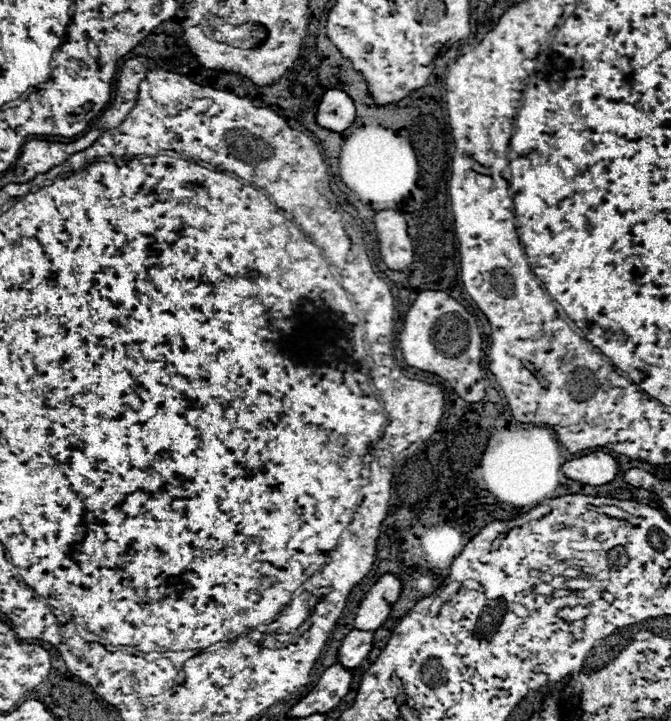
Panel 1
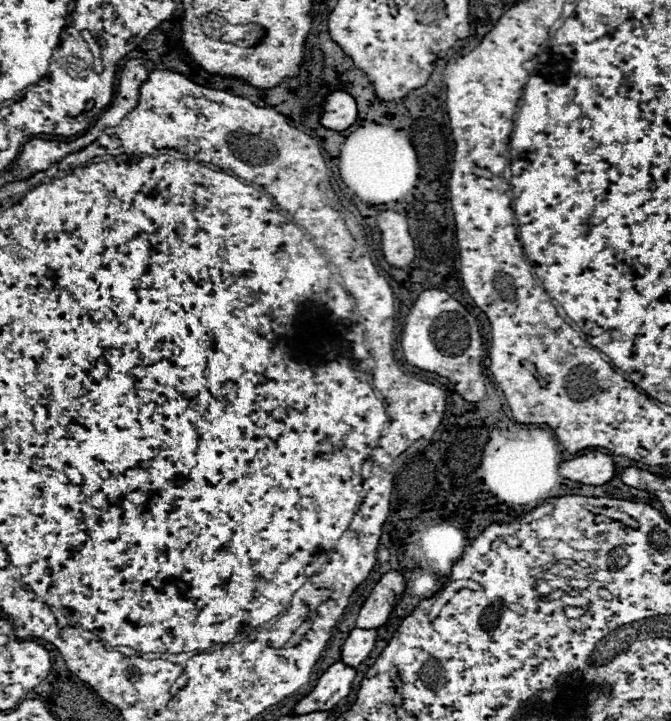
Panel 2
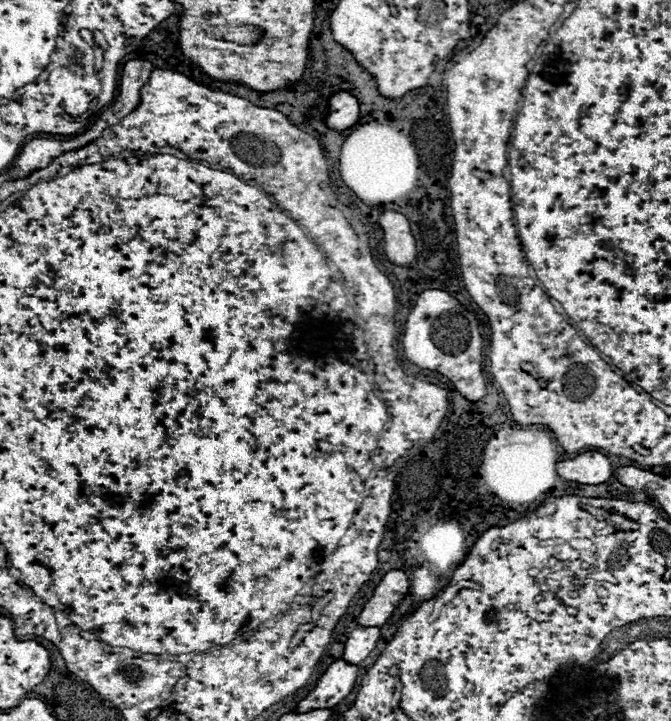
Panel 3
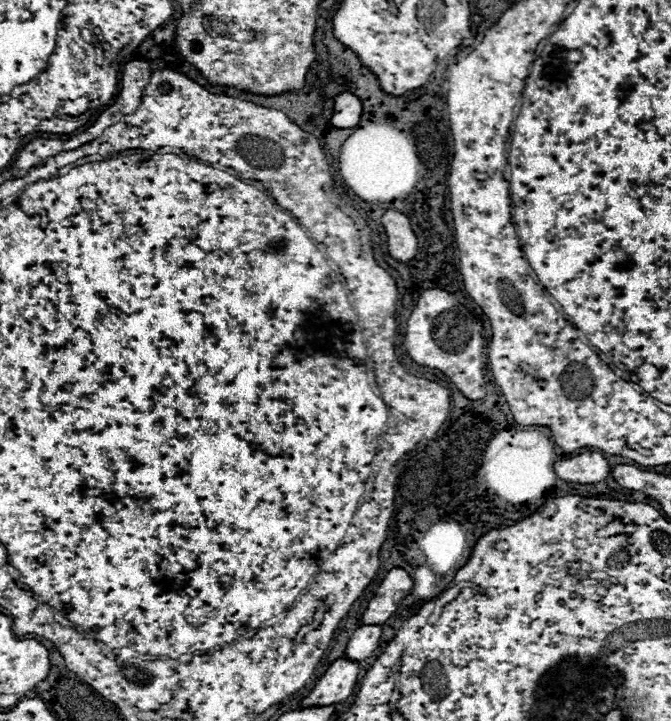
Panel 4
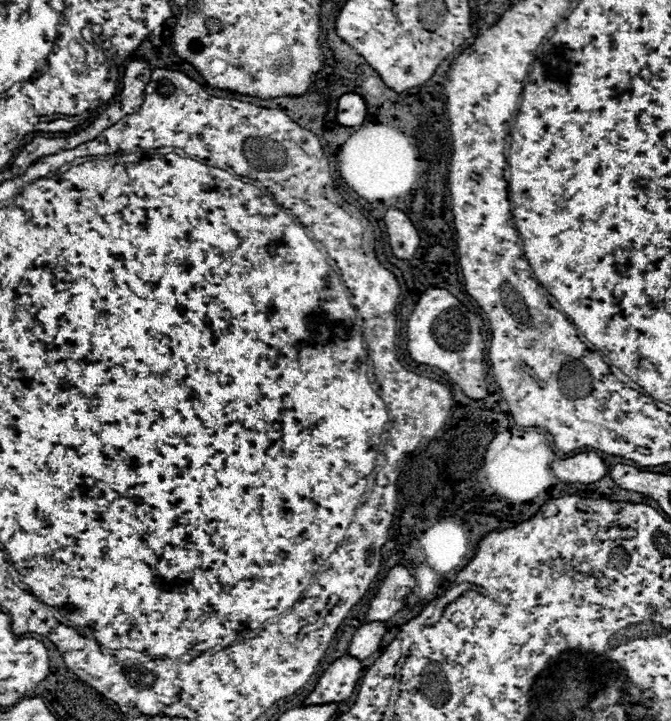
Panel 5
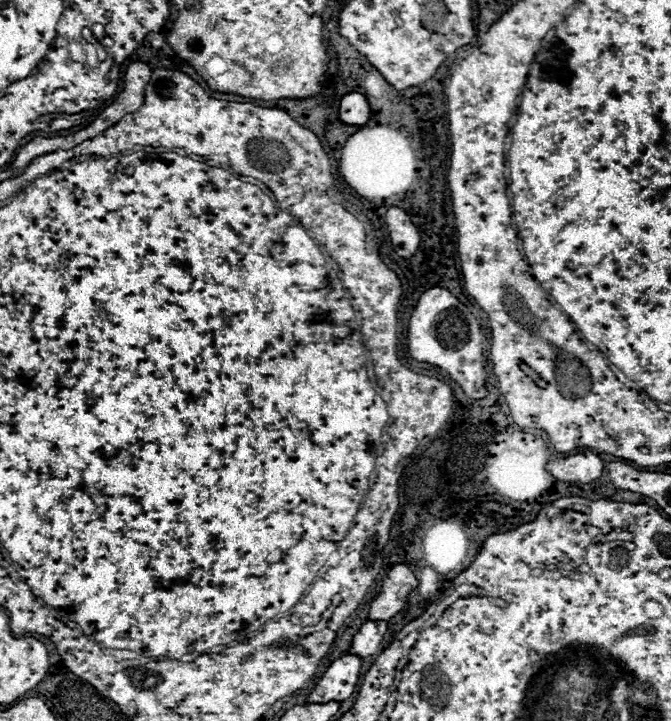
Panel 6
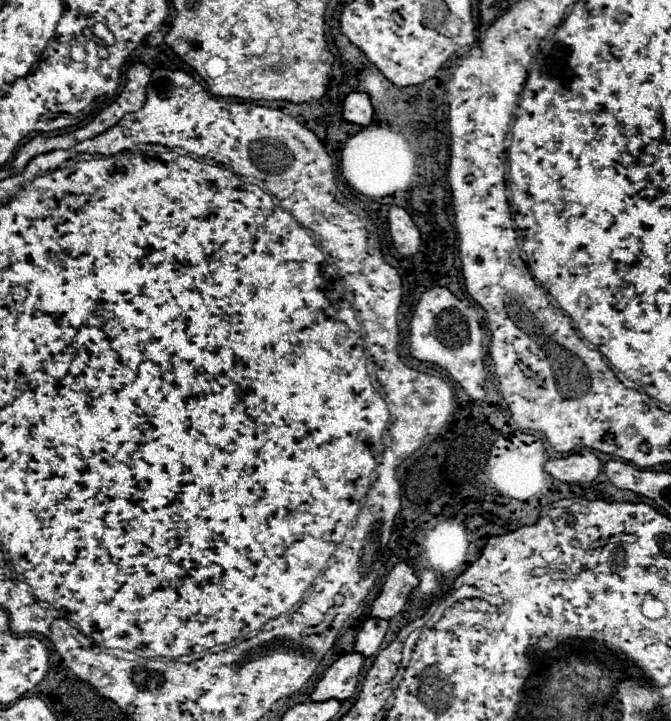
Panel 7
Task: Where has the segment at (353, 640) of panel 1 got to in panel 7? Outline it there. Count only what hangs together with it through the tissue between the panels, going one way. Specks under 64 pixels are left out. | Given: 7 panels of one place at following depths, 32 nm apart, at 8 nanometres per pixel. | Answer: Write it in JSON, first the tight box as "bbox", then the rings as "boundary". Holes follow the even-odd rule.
{"bbox":[354,618,388,656],"boundary":[[[370,618],[364,622],[362,630],[356,636],[354,652],[360,652],[364,656],[374,656],[380,650],[380,644],[384,640],[384,634],[388,632],[388,620],[382,618]]]}

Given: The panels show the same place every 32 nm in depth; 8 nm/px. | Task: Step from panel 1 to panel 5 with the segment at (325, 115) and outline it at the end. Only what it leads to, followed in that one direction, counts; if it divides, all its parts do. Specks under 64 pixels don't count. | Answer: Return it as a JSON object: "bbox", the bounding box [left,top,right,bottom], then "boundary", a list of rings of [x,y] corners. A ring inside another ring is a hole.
{"bbox":[338,94,366,126],"boundary":[[[344,94],[338,100],[338,124],[340,126],[360,126],[366,120],[366,102],[360,94]]]}

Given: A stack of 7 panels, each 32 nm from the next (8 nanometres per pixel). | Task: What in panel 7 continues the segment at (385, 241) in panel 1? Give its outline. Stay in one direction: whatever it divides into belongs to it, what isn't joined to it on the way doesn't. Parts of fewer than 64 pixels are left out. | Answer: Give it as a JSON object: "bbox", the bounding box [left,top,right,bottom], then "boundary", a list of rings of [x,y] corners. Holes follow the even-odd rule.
{"bbox":[388,206,420,256],"boundary":[[[392,206],[388,212],[388,224],[390,224],[390,234],[396,250],[402,256],[416,254],[420,248],[420,230],[414,224],[412,216],[404,208]]]}

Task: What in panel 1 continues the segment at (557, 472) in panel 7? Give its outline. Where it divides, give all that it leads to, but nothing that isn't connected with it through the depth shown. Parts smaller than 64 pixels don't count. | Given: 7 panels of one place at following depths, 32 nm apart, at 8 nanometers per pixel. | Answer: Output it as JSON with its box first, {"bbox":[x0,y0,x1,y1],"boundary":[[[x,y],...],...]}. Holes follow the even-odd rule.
{"bbox":[562,451,618,486],"boundary":[[[601,451],[592,452],[582,458],[574,458],[562,464],[562,474],[570,480],[578,480],[590,486],[602,486],[616,478],[618,464],[612,456]]]}

